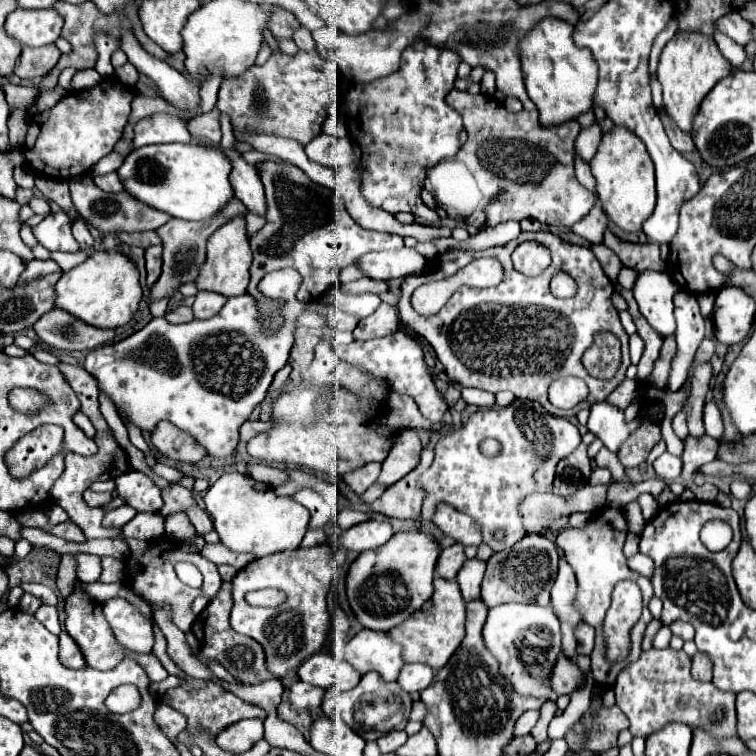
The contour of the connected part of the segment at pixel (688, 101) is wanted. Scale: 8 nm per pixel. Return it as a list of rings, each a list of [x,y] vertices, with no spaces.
[[[679,31],[663,47],[659,67],[657,67],[657,77],[663,85],[663,103],[667,107],[667,113],[675,119],[675,123],[683,131],[691,131],[693,115],[697,113],[703,97],[715,87],[717,81],[721,81],[723,77],[727,77],[731,73],[733,73],[733,67],[723,57],[723,53],[719,51],[713,37],[703,35],[703,33],[685,33],[683,35],[683,31]]]

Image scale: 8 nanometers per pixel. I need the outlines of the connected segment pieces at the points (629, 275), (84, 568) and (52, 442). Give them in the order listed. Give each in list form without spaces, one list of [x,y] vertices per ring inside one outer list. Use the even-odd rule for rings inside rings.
[[[623,267],[618,275],[618,281],[625,289],[631,290],[637,277],[637,271],[634,269]]]
[[[77,555],[77,577],[81,577],[85,583],[97,581],[101,575],[101,561],[97,555]]]
[[[41,425],[33,429],[5,453],[5,465],[9,473],[15,479],[29,477],[61,451],[61,439],[63,429],[59,425]]]

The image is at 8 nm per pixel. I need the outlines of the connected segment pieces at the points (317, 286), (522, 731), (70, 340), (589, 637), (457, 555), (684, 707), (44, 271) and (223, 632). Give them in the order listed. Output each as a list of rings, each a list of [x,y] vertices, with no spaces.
[[[265,161],[265,163],[261,163],[259,167],[259,177],[261,177],[261,181],[263,181],[263,187],[265,187],[265,199],[267,199],[267,223],[265,223],[265,227],[263,229],[259,229],[257,233],[253,233],[251,237],[249,237],[250,248],[253,253],[253,261],[251,265],[251,283],[249,283],[249,289],[247,289],[247,293],[259,303],[257,305],[257,309],[259,309],[259,313],[261,313],[261,317],[265,319],[265,323],[267,323],[267,318],[282,318],[278,314],[278,310],[284,304],[284,301],[279,300],[271,300],[265,299],[261,293],[259,293],[259,289],[257,289],[257,283],[269,273],[269,271],[277,271],[277,269],[285,269],[285,267],[293,267],[293,269],[297,269],[299,273],[301,273],[301,277],[303,277],[303,285],[301,285],[301,289],[299,289],[299,293],[297,293],[297,299],[299,301],[315,301],[315,299],[319,299],[325,291],[329,291],[331,287],[335,287],[337,285],[337,277],[339,277],[339,269],[343,269],[343,267],[347,267],[347,265],[353,265],[363,253],[369,253],[369,251],[383,251],[383,249],[403,249],[403,237],[399,237],[399,235],[391,235],[391,233],[377,233],[377,231],[369,231],[369,229],[363,229],[359,223],[355,223],[353,219],[351,219],[351,215],[347,213],[347,209],[345,209],[345,205],[343,205],[343,199],[333,191],[333,189],[329,189],[329,187],[323,187],[323,185],[317,185],[317,183],[313,183],[299,167],[295,167],[295,165],[289,165],[289,163],[271,163],[271,161]]]
[[[527,711],[527,713],[523,713],[521,719],[515,723],[515,735],[527,735],[527,733],[535,727],[537,719],[539,719],[539,713],[537,713],[537,711]]]
[[[53,309],[45,313],[35,325],[35,333],[47,345],[63,351],[85,351],[109,343],[115,337],[111,329],[97,329],[83,321],[75,321],[73,315]]]
[[[581,621],[579,627],[575,627],[575,639],[577,639],[577,653],[579,655],[589,655],[591,653],[593,637],[595,637],[595,631],[591,629],[591,625]]]
[[[455,543],[447,549],[441,551],[439,555],[439,561],[435,565],[435,575],[443,577],[443,579],[455,579],[461,565],[465,561],[465,555],[463,555],[463,545],[461,543]]]
[[[655,649],[643,651],[641,657],[627,665],[615,683],[617,707],[629,717],[633,735],[647,737],[653,731],[663,729],[667,723],[685,723],[691,729],[703,729],[719,737],[737,735],[735,717],[735,693],[715,689],[713,683],[701,683],[691,677],[691,659],[683,651]]]
[[[47,259],[47,261],[29,261],[27,263],[27,269],[25,273],[21,275],[19,281],[31,281],[31,279],[37,279],[37,277],[43,277],[43,275],[49,275],[49,273],[61,273],[61,267],[53,261],[53,259]]]
[[[223,583],[223,589],[199,613],[199,617],[195,619],[193,629],[191,629],[193,635],[197,637],[199,645],[201,645],[201,655],[203,657],[215,657],[243,685],[255,685],[255,683],[261,683],[261,681],[267,681],[267,679],[275,679],[275,677],[271,677],[271,671],[267,669],[263,647],[255,639],[243,637],[243,635],[239,635],[231,629],[231,625],[229,625],[231,607],[233,607],[231,583]]]

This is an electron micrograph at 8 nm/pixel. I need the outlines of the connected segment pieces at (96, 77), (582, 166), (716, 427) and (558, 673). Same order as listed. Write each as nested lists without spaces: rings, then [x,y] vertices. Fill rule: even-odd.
[[[95,69],[77,71],[75,77],[73,77],[73,89],[89,89],[89,87],[95,87],[95,85],[99,85],[101,79],[103,77]]]
[[[579,157],[575,159],[575,173],[577,173],[577,179],[589,189],[595,193],[595,179],[591,177],[591,171],[589,171],[589,165],[585,161],[581,161]]]
[[[709,401],[705,405],[705,429],[707,429],[707,435],[711,435],[713,439],[721,439],[723,435],[723,417],[721,417],[721,411],[719,407],[715,405],[715,401]]]
[[[561,655],[559,661],[557,661],[557,669],[553,673],[553,679],[551,679],[553,691],[557,695],[573,693],[579,683],[581,683],[581,671],[579,671],[579,667],[573,661],[569,661],[565,655]]]

